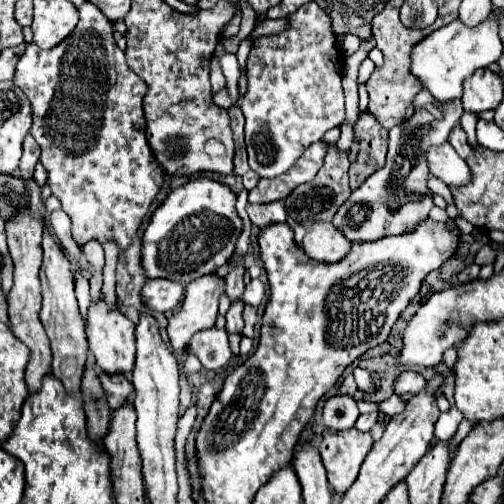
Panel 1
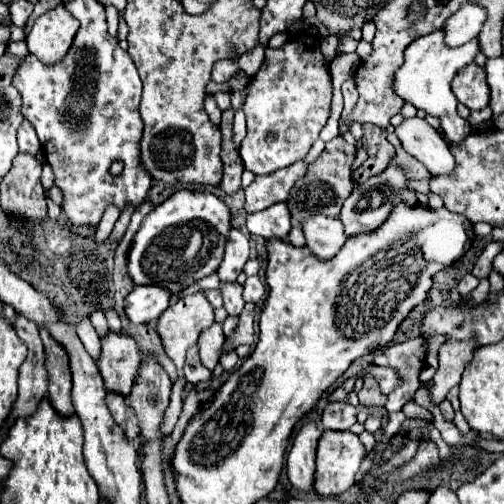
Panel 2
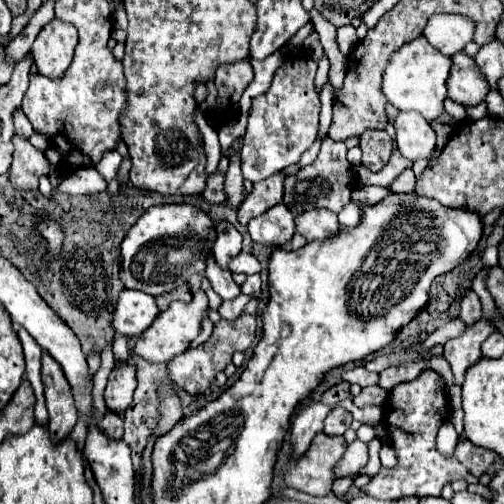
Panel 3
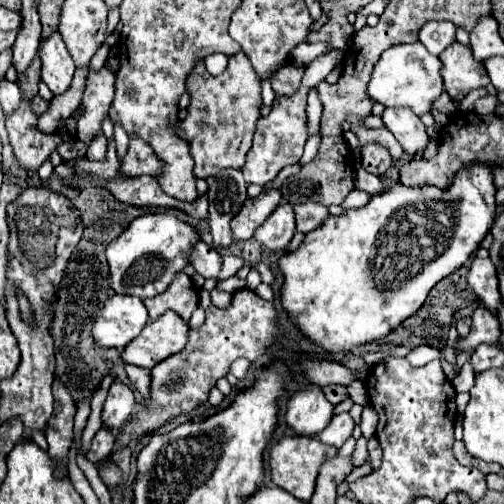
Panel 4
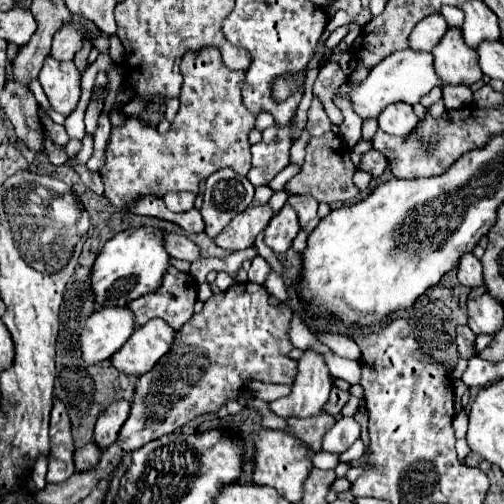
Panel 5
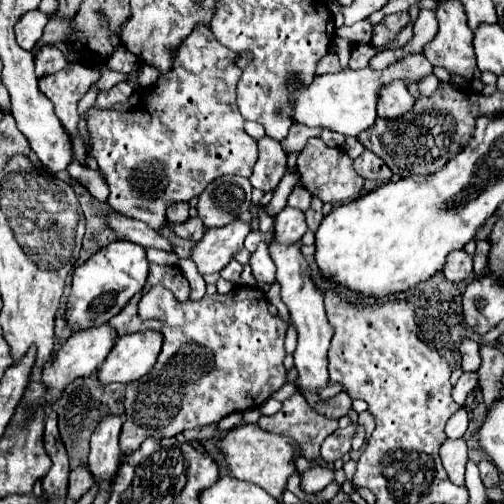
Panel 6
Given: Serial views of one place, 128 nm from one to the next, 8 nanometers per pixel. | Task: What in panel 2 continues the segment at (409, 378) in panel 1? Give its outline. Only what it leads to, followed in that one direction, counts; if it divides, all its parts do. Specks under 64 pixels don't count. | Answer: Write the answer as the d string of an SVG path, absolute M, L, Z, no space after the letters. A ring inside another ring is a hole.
M368 366L368 368L364 368L358 376L360 376L360 378L364 378L366 374L370 374L372 378L376 378L376 382L378 382L378 386L380 386L382 394L390 394L390 392L398 386L398 374L396 374L396 370L392 370L392 368Z

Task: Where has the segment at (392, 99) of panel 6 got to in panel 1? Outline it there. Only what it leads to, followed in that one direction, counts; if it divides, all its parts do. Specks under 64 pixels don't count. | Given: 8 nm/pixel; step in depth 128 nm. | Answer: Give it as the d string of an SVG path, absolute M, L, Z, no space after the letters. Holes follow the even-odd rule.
M440 144L436 148L430 148L426 160L430 172L448 186L462 186L470 180L468 164L456 154L456 150L450 144Z

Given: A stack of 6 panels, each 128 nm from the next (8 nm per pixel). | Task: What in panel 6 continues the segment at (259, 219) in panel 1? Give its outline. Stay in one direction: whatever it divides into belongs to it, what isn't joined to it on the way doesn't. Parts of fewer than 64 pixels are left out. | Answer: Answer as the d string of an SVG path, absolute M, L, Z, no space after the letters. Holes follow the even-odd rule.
M286 206L278 216L274 224L274 238L280 244L296 244L306 232L306 220L304 212L292 206Z

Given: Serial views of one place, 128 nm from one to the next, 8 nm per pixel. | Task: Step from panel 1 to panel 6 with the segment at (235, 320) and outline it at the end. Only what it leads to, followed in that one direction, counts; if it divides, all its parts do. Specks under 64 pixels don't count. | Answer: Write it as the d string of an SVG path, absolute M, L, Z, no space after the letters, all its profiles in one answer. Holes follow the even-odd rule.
M108 212L106 214L106 224L108 224L108 228L112 228L118 234L120 240L128 240L128 242L132 240L134 244L140 244L144 248L152 246L152 248L160 248L160 250L172 252L172 244L162 234L154 232L152 228L148 228L140 220L132 220L128 216Z

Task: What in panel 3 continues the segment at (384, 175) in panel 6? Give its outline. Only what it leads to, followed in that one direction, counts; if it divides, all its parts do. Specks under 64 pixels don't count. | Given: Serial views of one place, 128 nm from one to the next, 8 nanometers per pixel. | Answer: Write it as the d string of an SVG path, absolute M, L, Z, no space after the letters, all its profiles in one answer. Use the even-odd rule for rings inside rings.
M366 130L360 138L360 148L362 164L372 172L380 172L392 154L392 140L384 130Z

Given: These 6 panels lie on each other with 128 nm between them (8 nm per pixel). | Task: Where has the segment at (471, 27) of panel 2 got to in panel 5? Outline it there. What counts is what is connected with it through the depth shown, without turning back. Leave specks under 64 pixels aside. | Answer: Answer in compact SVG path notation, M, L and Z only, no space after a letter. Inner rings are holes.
M432 14L414 26L414 30L408 38L408 48L416 50L416 52L430 52L440 42L440 38L444 36L446 30L448 30L448 24L446 24L444 16Z

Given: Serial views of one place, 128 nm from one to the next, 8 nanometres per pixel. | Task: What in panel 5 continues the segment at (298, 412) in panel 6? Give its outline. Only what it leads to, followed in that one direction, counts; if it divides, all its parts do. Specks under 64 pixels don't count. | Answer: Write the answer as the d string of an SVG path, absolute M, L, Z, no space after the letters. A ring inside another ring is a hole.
M324 412L320 416L310 416L308 420L296 418L296 416L286 418L288 432L294 436L300 436L302 442L315 452L321 451L322 438L335 422L334 416Z

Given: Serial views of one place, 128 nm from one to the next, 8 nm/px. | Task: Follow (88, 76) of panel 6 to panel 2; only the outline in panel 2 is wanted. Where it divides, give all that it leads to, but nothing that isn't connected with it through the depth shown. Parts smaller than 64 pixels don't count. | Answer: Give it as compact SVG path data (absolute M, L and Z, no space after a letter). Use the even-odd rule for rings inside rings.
M64 6L42 14L26 40L30 54L46 66L60 62L72 46L78 26L78 20Z

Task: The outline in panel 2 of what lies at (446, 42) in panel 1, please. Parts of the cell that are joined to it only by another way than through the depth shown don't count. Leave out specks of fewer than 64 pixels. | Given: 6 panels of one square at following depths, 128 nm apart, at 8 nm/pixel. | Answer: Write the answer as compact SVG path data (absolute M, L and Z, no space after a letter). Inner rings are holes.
M440 30L416 38L406 50L404 50L404 64L394 74L394 92L408 104L416 106L418 110L426 112L428 116L434 116L440 120L442 132L448 136L450 142L462 142L464 136L472 132L470 124L458 116L456 112L456 96L450 90L450 82L456 76L456 72L470 62L474 62L474 56L480 52L478 40L470 40L468 44L460 48L448 48L444 46L444 34Z

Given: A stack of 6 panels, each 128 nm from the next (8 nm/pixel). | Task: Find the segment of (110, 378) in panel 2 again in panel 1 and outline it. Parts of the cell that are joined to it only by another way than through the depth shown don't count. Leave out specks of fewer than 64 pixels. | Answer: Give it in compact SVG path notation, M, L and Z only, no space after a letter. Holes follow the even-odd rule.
M104 298L94 306L90 306L88 310L88 326L86 326L86 334L88 334L88 344L90 344L90 352L98 364L98 368L104 374L130 374L134 368L134 358L136 358L136 342L134 342L134 328L136 324L132 320L128 320L120 308L110 310L104 302Z

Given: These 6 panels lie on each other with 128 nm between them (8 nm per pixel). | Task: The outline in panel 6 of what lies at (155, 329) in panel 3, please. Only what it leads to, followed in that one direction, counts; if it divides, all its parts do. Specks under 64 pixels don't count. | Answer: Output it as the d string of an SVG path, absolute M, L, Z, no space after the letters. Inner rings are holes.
M138 332L120 336L112 346L112 352L106 356L104 364L98 368L100 384L128 384L142 378L156 364L160 348L160 332Z

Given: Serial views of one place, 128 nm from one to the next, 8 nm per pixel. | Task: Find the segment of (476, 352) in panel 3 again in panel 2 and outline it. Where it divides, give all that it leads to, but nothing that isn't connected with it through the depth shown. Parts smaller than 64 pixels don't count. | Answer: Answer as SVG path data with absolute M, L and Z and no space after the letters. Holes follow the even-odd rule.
M450 340L440 346L440 368L432 380L434 386L430 388L430 396L436 404L446 398L452 386L460 384L460 376L466 364L472 360L476 348L476 340Z

